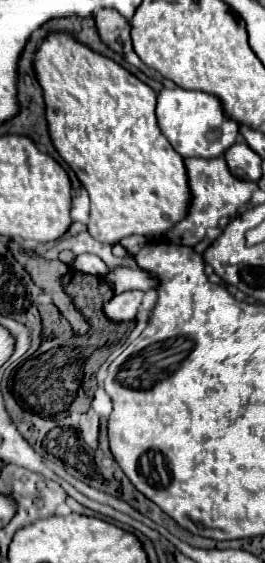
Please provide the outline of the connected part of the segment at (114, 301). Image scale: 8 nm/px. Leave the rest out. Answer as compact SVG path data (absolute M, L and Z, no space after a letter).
M127 290L119 296L113 296L107 304L105 304L105 314L111 318L111 320L133 320L139 306L141 306L141 300L143 300L143 292L141 290Z

